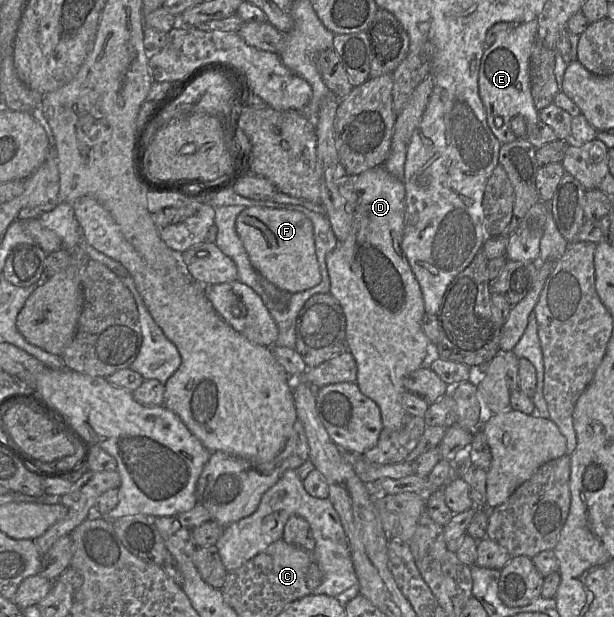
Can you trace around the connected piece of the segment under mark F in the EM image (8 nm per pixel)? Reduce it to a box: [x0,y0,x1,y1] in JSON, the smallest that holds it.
[236,207,322,293]

